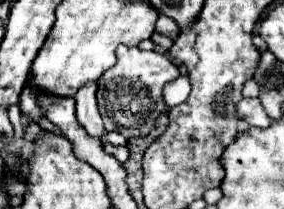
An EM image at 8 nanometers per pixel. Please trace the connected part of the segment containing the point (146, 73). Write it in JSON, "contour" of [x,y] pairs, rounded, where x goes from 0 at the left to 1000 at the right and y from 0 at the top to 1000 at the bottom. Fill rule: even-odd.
{"contour":[[[415,220],[408,239],[415,297],[401,325],[373,335],[359,373],[345,383],[345,526],[366,574],[373,632],[415,622],[437,660],[465,651],[521,651],[542,612],[542,574],[592,526],[570,421],[634,364],[634,335],[585,258],[563,249],[514,249],[486,230],[444,230]]]}

